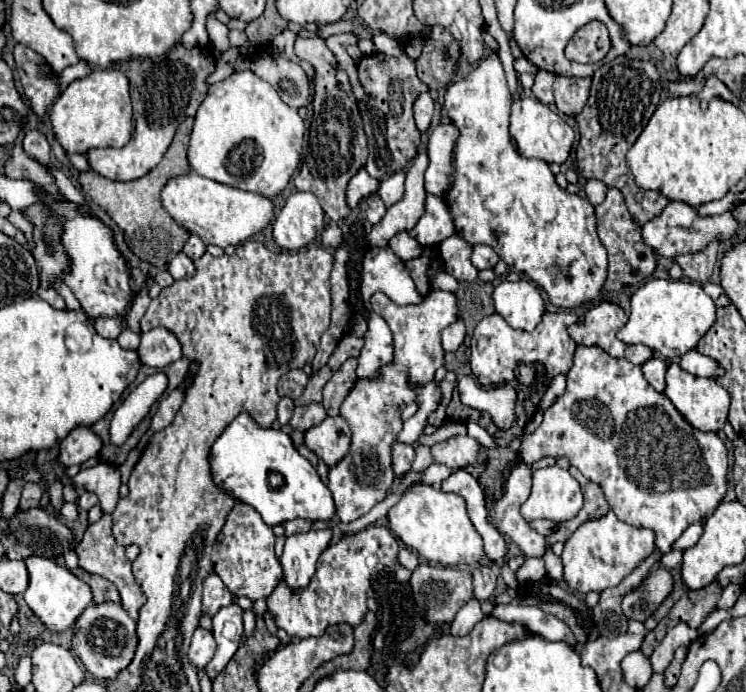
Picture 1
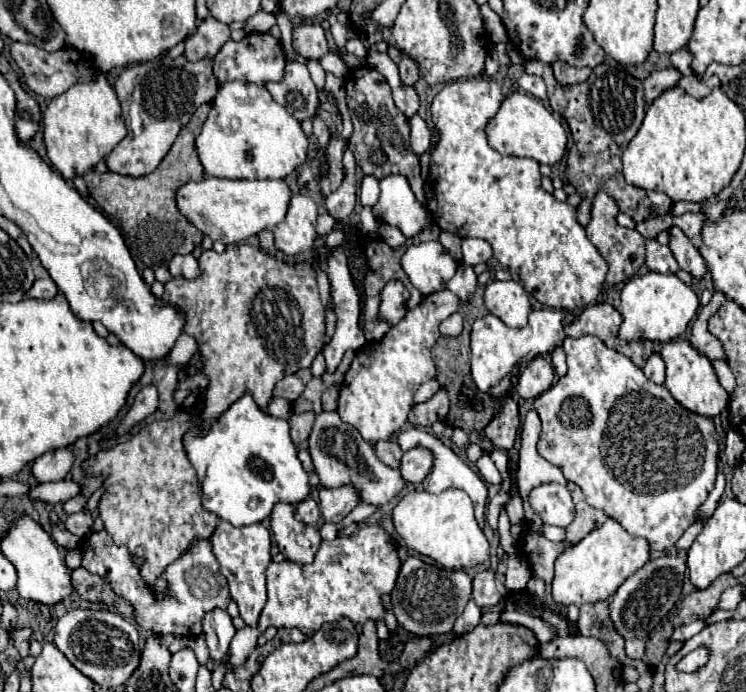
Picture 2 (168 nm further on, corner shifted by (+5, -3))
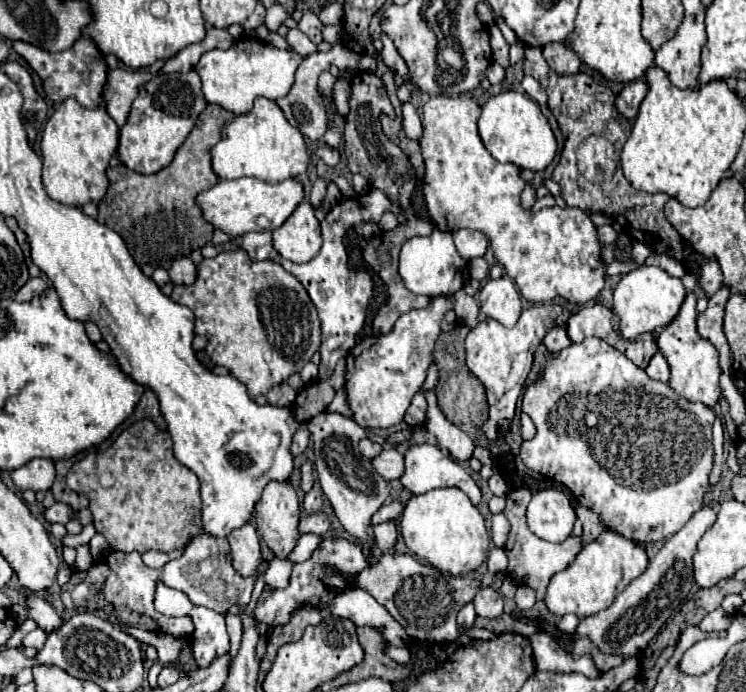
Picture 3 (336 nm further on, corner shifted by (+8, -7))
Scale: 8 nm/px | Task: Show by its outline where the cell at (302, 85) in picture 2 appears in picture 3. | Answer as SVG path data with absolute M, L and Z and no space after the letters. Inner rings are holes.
M332 46L330 52L314 52L314 54L310 54L310 56L298 66L298 70L296 70L296 80L294 80L290 92L288 92L286 96L282 96L282 98L276 100L276 104L282 108L286 120L288 120L294 128L298 128L298 130L300 130L306 138L310 138L310 140L320 140L320 138L324 136L324 130L328 128L326 102L324 102L324 98L318 94L316 82L318 82L320 72L328 70L332 64L348 64L348 70L356 70L356 68L360 68L360 66L358 66L358 64L360 64L360 56L358 56L356 52L352 52L350 48L346 48L346 46Z

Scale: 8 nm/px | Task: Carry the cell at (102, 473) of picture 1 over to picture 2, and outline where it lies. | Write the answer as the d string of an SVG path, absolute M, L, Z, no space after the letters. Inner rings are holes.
M61 480L61 482L49 482L49 484L39 484L37 488L31 490L31 496L43 502L51 504L63 504L65 500L73 498L79 494L79 486L73 480Z

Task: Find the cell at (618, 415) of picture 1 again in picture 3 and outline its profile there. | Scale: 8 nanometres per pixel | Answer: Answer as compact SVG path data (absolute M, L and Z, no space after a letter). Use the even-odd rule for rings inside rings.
M586 338L548 358L544 376L526 388L522 398L522 412L532 418L538 432L522 444L520 458L530 470L562 482L582 506L600 516L606 528L646 546L674 536L704 506L714 454L714 410L692 404L668 384L648 378L644 370L604 340Z

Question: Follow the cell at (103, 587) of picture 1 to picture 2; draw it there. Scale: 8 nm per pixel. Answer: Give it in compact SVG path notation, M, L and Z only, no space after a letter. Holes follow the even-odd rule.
M75 568L71 572L71 582L73 582L73 588L75 588L75 592L79 594L81 600L103 602L109 608L113 608L115 592L109 588L109 584L101 576L91 574L85 568Z

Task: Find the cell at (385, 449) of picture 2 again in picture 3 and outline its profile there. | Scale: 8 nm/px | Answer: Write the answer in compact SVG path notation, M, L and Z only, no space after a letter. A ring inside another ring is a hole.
M362 440L358 448L360 448L362 456L368 460L374 460L374 456L378 456L378 452L382 452L382 446L378 442L370 442L370 440Z

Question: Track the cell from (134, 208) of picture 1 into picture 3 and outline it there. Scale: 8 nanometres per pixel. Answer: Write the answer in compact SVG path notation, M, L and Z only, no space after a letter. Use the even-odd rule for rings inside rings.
M208 104L206 110L200 112L184 144L176 150L174 160L156 174L144 176L122 164L108 168L106 176L110 186L98 204L98 220L122 236L138 266L150 264L154 268L168 268L172 260L190 256L192 250L210 242L214 228L202 218L194 198L218 182L218 176L210 166L210 148L220 140L220 128L230 118L234 118L234 114L226 112L222 106Z

